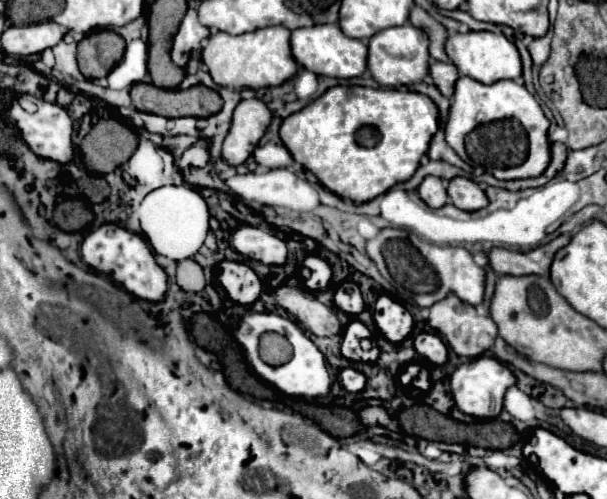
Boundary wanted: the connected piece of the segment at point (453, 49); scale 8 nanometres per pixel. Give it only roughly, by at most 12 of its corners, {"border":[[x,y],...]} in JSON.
{"border":[[453,34],[445,42],[461,76],[515,80],[521,58],[503,34]]}

